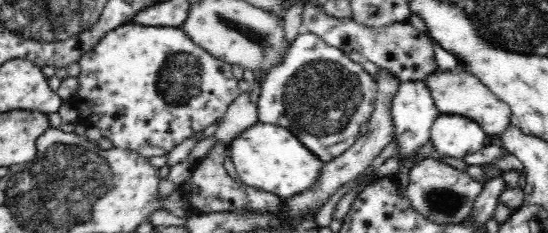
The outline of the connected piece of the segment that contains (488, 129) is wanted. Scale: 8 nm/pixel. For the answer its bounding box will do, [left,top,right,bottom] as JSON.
[425,70,511,137]

